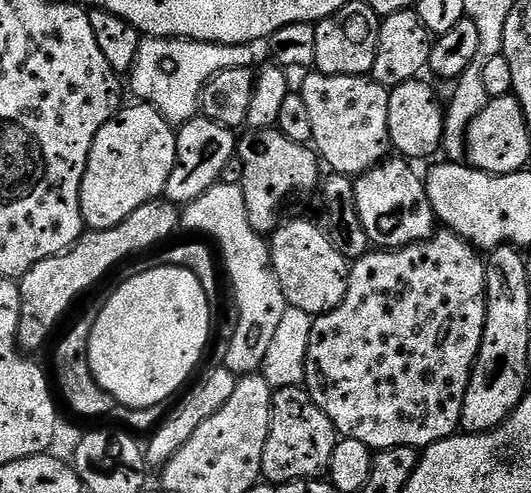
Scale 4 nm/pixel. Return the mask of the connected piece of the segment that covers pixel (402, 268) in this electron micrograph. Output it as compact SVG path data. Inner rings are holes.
M447 227L433 233L427 241L419 245L407 245L405 249L369 251L365 257L351 262L348 271L348 286L342 303L338 308L319 314L313 320L304 372L306 392L311 395L312 402L328 416L330 423L334 423L337 434L341 438L358 439L358 443L366 443L366 447L373 451L390 447L410 447L423 451L434 443L445 441L447 437L453 436L460 429L460 416L462 415L462 403L466 399L466 387L470 383L470 375L486 327L487 270L485 258L478 250Z

